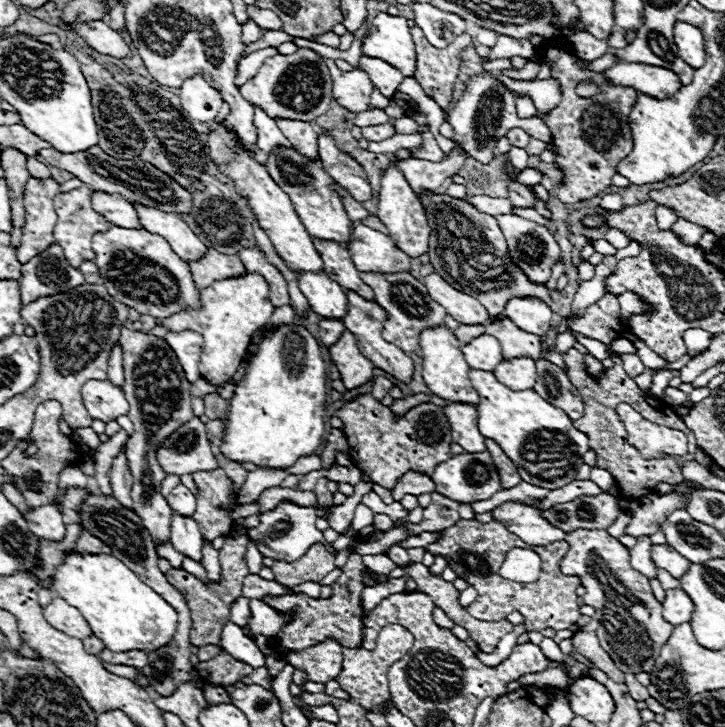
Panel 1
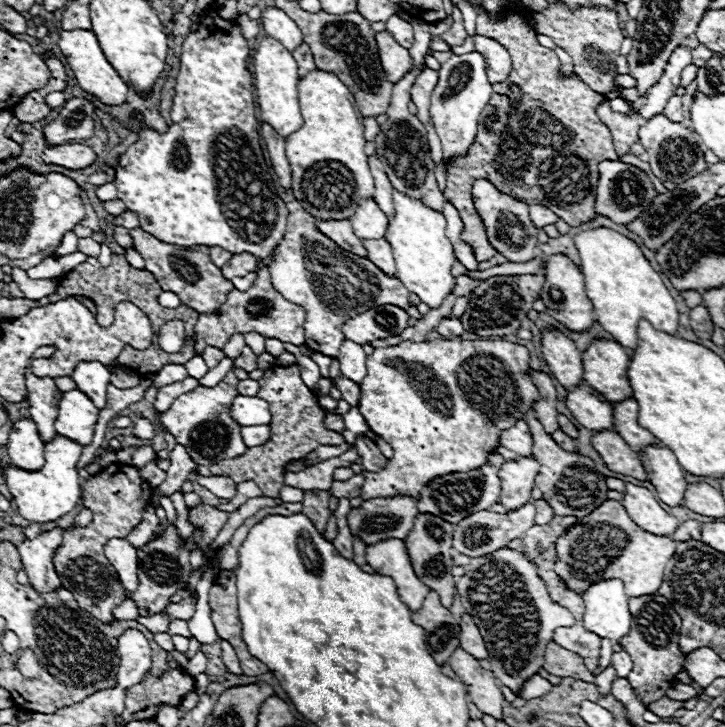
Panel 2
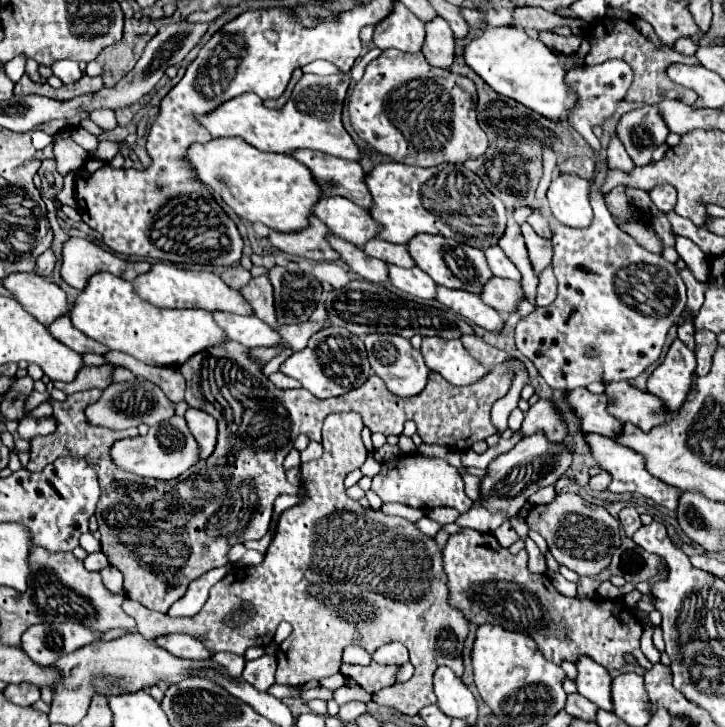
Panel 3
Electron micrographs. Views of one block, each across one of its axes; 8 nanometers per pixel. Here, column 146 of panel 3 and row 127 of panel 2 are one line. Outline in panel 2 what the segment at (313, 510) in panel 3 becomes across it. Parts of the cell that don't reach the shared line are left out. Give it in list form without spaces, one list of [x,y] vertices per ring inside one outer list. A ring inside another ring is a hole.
[[[636,112],[632,114],[616,114],[614,122],[608,122],[610,134],[614,138],[616,154],[624,156],[630,152],[630,146],[638,142],[638,128],[640,128],[640,116]]]

